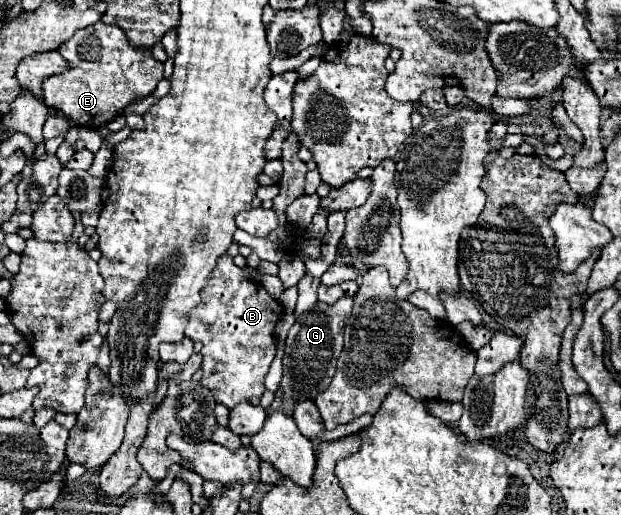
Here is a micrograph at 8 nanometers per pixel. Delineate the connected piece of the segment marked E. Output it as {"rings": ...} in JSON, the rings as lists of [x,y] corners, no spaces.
{"rings":[[[103,22],[83,28],[81,32],[75,32],[71,40],[59,46],[59,54],[63,56],[63,60],[67,60],[69,70],[53,74],[43,80],[43,100],[49,108],[61,110],[69,120],[73,120],[83,128],[99,128],[107,124],[109,120],[119,116],[133,98],[151,94],[157,88],[157,82],[163,78],[163,64],[153,60],[151,52],[137,52],[135,48],[129,48],[129,42],[119,32],[119,28],[107,26]]]}

